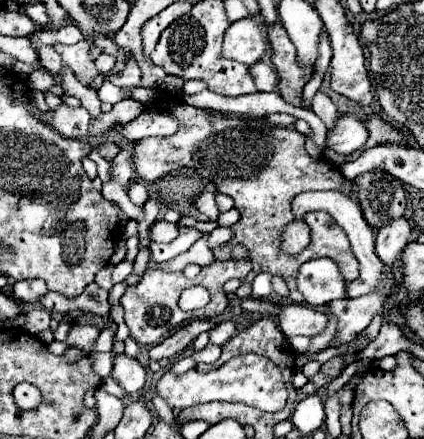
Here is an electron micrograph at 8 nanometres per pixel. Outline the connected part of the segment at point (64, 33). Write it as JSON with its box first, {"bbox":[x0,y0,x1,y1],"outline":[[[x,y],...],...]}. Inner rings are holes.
{"bbox":[43,23,83,45],"outline":[[[67,23],[65,27],[61,27],[61,29],[53,31],[53,33],[47,33],[45,37],[47,37],[47,41],[43,39],[43,43],[47,43],[47,45],[55,45],[55,43],[73,45],[73,43],[77,43],[77,41],[81,41],[81,39],[83,39],[81,31],[79,31],[73,23]],[[51,37],[53,37],[53,39],[51,39]]]}

